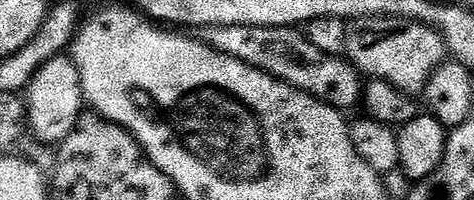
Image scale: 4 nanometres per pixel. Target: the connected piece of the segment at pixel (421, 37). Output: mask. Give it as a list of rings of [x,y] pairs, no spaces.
[[[366,18],[348,25],[345,57],[368,79],[380,78],[401,92],[419,96],[426,91],[428,80],[448,57],[448,52],[442,36],[420,22],[405,22],[401,18]]]

